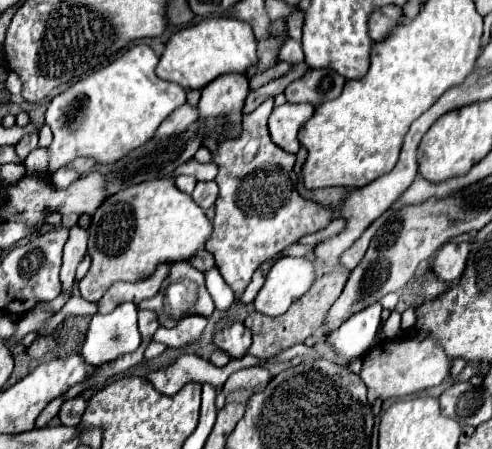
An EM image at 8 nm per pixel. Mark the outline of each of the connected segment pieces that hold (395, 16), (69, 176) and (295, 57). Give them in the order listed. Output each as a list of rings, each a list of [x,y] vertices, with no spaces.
[[[386,5],[374,9],[368,19],[368,33],[372,41],[382,41],[402,19],[402,9],[396,5]]]
[[[64,167],[64,169],[58,169],[56,173],[52,173],[52,181],[54,185],[58,187],[68,187],[72,181],[76,181],[80,175],[76,173],[76,169],[70,169],[70,167]]]
[[[288,39],[278,55],[282,61],[290,61],[290,63],[300,63],[304,59],[304,51],[302,51],[302,41],[298,39]]]

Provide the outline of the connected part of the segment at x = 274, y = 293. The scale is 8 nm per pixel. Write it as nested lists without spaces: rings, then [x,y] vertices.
[[[282,257],[266,275],[266,283],[254,299],[256,311],[276,317],[302,297],[316,279],[314,263],[304,257]]]

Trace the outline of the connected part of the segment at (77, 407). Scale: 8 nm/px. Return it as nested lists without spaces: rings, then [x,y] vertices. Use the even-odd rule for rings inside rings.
[[[78,395],[78,397],[68,399],[68,401],[62,403],[60,413],[58,413],[58,419],[60,419],[60,423],[66,425],[66,427],[74,427],[74,425],[80,423],[84,411],[86,411],[86,399]]]

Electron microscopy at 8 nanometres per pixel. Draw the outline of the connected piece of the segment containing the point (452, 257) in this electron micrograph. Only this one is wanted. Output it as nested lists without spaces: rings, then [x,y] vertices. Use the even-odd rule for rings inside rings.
[[[446,243],[440,247],[440,251],[436,251],[436,255],[430,259],[430,271],[446,281],[446,283],[454,283],[462,277],[462,271],[466,267],[466,257],[468,257],[468,243]]]

